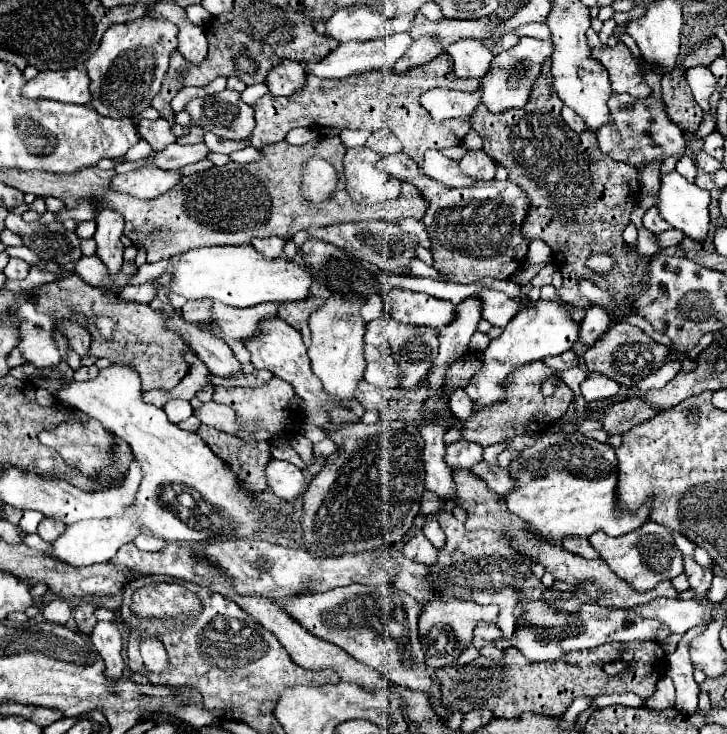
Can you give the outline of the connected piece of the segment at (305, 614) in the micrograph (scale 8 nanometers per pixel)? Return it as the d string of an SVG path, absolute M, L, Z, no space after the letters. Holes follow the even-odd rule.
M351 584L345 588L327 590L323 594L305 594L299 598L281 600L287 614L291 614L311 634L337 644L357 662L377 670L387 682L407 686L415 692L427 692L433 684L423 662L423 650L417 630L421 606L393 584L363 586ZM389 648L401 648L401 654L389 654Z

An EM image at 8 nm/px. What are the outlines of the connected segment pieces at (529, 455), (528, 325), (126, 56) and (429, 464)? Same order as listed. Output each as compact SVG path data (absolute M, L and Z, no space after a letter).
M545 432L531 448L521 452L509 466L509 472L511 478L517 480L517 488L505 496L507 508L527 520L539 536L555 542L561 542L565 536L591 536L599 530L607 536L637 530L647 520L653 502L653 498L649 498L635 514L619 510L615 494L619 472L615 450L593 438L585 438L581 432Z
M537 300L531 308L523 308L511 322L505 326L503 334L493 338L489 348L483 352L483 368L475 374L465 388L475 404L493 404L505 398L503 382L509 372L517 370L521 364L529 364L531 360L543 360L547 356L557 356L569 350L577 342L579 322L571 318L569 306L559 300Z
M151 16L111 26L103 34L97 52L85 62L91 78L93 108L109 118L139 116L161 90L171 52L177 48L177 32L179 28L173 22Z
M427 422L419 426L421 436L425 440L425 452L423 452L423 462L425 462L425 488L433 494L437 494L443 502L453 502L455 500L455 482L453 482L453 470L447 466L443 454L445 454L445 444L443 436L447 428L437 422Z

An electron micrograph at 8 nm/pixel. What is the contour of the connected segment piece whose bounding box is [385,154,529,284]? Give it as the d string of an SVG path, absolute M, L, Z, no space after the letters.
M403 154L397 158L387 158L385 166L397 178L415 184L429 200L429 210L423 216L423 222L433 240L433 266L439 272L449 274L453 282L471 284L485 276L509 280L515 270L521 268L515 266L515 260L523 262L529 250L529 240L521 234L521 226L529 210L525 190L521 190L513 182L499 180L483 182L469 188L449 188L441 182L431 182L431 178L423 176L417 164Z

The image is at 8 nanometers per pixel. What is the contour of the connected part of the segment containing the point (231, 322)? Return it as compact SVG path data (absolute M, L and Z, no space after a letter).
M213 302L211 322L215 322L215 330L219 330L219 334L215 336L227 342L227 346L231 346L239 362L249 362L247 350L239 340L249 338L259 328L259 322L263 318L277 316L277 308L279 304L271 304L271 302L251 308L231 308L231 306L223 306L221 302Z

